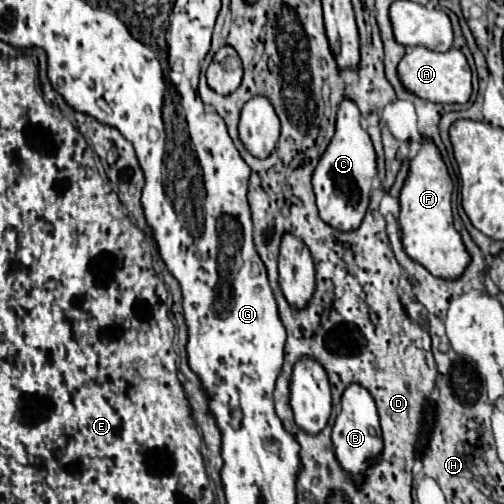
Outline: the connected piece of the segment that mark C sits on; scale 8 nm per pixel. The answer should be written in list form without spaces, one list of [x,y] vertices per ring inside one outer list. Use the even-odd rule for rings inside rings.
[[[346,99],[338,109],[336,133],[326,151],[322,153],[322,159],[318,161],[312,175],[312,191],[316,197],[320,219],[336,231],[356,231],[368,211],[372,179],[376,177],[376,173],[376,153],[368,133],[360,127],[360,111],[352,101]]]

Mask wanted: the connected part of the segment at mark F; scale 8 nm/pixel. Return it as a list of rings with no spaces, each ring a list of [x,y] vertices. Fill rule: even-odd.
[[[424,139],[418,155],[410,159],[410,173],[400,193],[398,223],[404,231],[402,245],[404,251],[410,255],[410,259],[420,263],[434,277],[442,277],[442,279],[458,279],[470,263],[470,253],[466,251],[460,233],[454,229],[452,203],[450,203],[452,189],[454,185],[442,161],[440,151],[434,147],[432,141]]]

